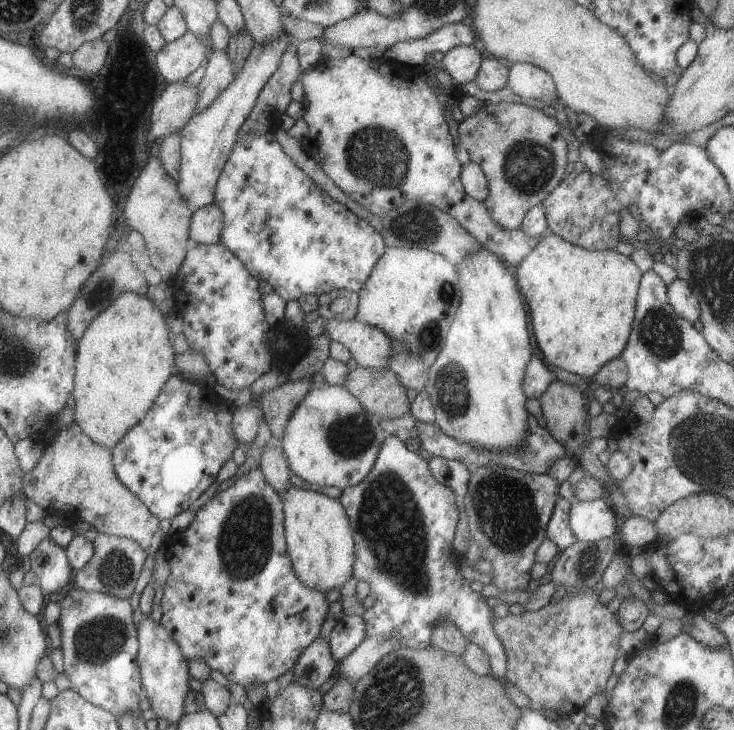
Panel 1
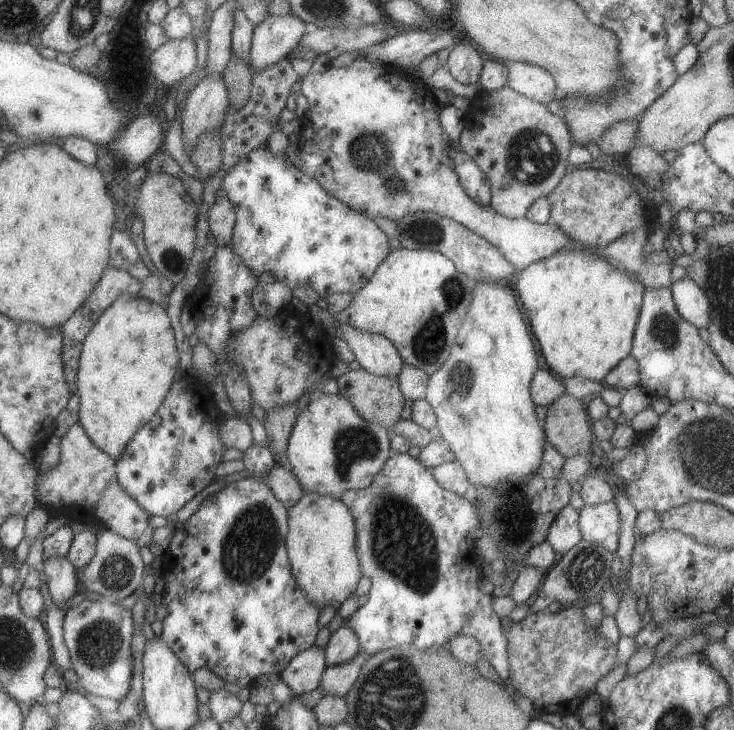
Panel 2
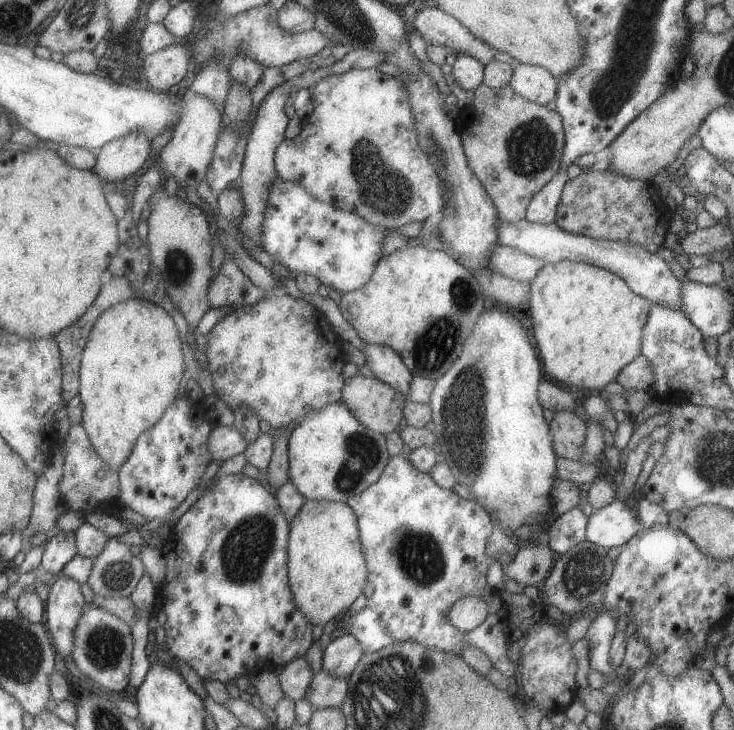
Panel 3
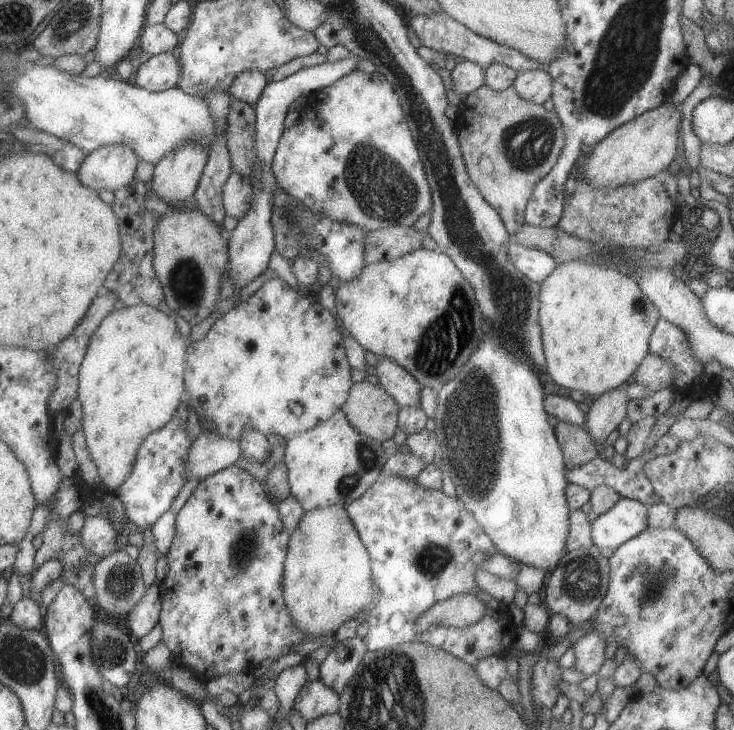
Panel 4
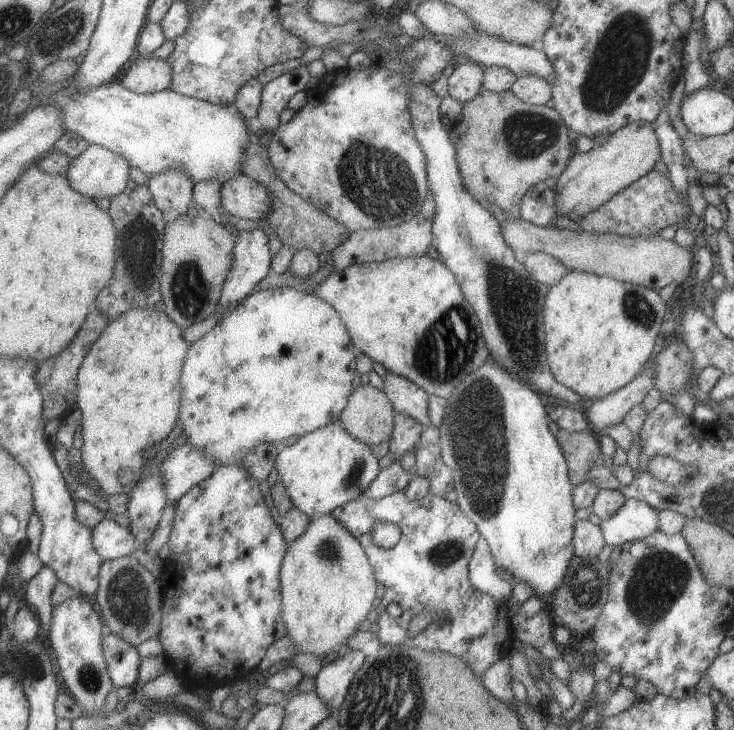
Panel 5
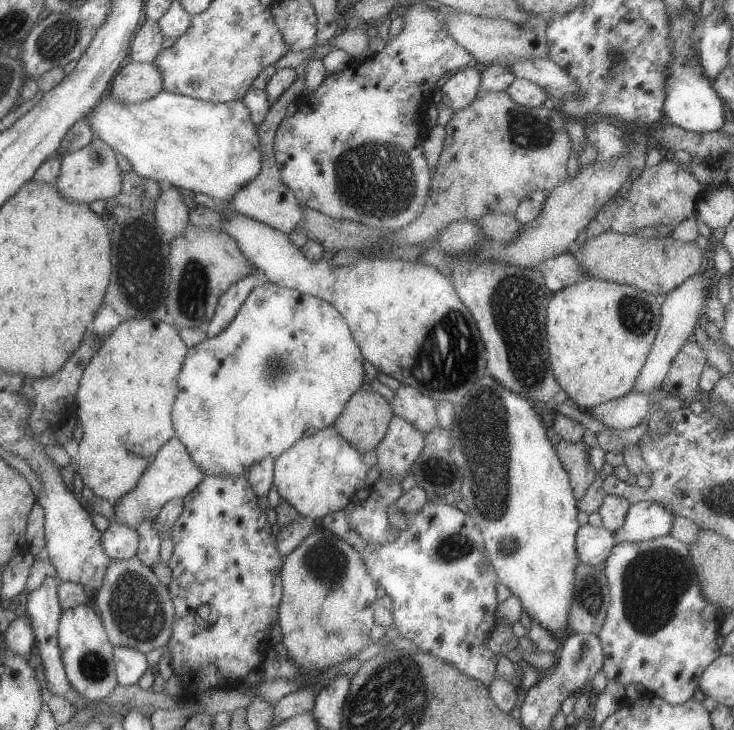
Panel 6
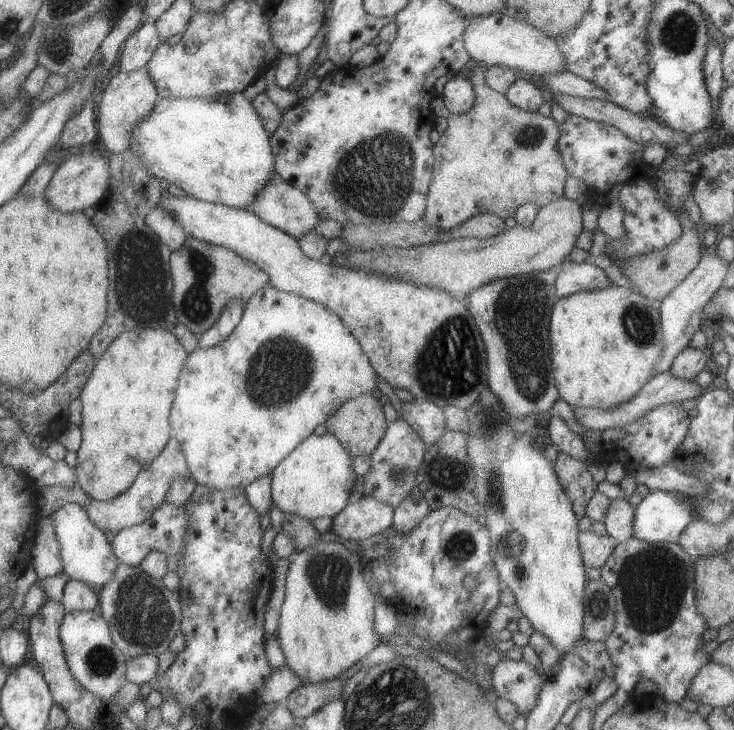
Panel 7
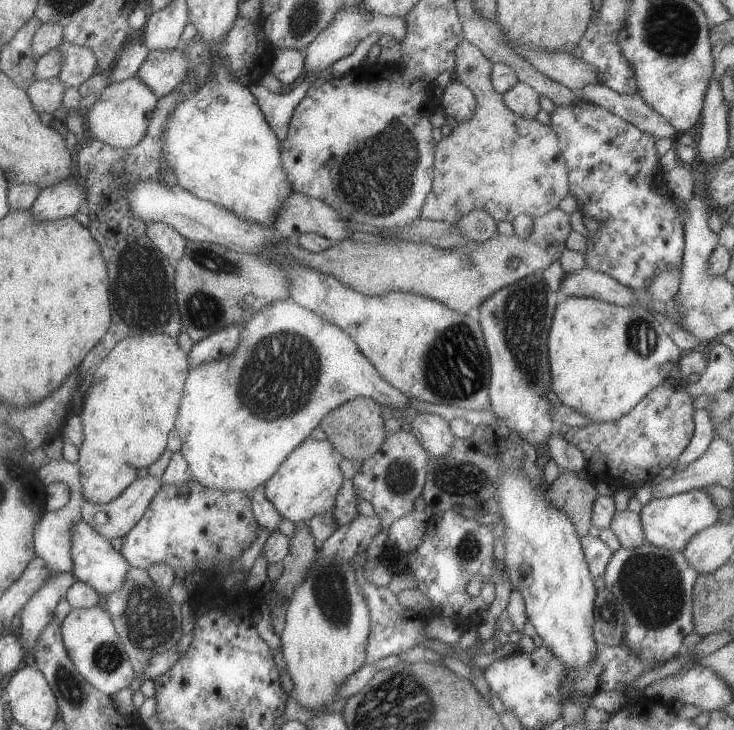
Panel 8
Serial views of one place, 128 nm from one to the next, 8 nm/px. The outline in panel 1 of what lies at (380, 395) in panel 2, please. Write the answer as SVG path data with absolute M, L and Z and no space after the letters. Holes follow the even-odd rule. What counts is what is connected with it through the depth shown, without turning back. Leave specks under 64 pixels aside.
M355 367L349 370L343 382L345 390L357 399L363 410L377 416L379 420L382 418L395 419L403 416L410 410L410 403L407 401L405 388L401 386L399 379L389 369L373 370L370 368Z

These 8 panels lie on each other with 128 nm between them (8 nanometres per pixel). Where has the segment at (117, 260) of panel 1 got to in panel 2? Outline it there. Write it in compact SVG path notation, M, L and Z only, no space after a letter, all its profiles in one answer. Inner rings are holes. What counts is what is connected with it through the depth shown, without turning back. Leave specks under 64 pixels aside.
M107 266L102 273L100 280L93 286L85 301L78 307L71 317L59 328L61 332L62 343L62 364L64 369L64 378L69 386L71 394L76 390L76 378L78 370L78 360L83 340L87 337L89 330L95 325L99 316L121 295L137 295L142 284L138 279L132 278L125 270Z

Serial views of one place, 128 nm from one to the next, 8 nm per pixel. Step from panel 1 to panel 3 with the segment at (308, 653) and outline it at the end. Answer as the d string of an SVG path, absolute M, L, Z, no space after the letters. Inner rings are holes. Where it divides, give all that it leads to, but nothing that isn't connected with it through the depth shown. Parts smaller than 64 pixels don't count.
M304 657L294 658L285 665L278 675L279 686L287 698L296 701L304 697L305 690L313 676L314 674Z

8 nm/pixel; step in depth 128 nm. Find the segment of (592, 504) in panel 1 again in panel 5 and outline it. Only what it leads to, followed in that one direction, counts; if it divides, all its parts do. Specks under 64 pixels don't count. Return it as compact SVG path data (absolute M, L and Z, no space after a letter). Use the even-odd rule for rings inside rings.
M625 499L621 508L599 524L605 545L611 548L624 542L643 540L659 531L658 511L643 501Z

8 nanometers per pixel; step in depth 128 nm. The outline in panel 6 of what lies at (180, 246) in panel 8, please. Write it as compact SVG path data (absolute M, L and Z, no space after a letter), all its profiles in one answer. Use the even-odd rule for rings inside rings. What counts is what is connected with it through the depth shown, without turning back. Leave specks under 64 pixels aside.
M159 183L160 194L155 202L154 218L165 237L179 236L189 223L187 206L183 203L183 190L170 183Z

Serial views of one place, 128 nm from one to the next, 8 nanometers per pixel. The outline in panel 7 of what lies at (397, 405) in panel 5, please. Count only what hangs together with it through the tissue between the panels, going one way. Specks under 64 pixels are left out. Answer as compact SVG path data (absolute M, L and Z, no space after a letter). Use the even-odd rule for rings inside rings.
M412 399L402 404L400 416L414 431L426 447L433 446L448 429L442 408L427 401Z

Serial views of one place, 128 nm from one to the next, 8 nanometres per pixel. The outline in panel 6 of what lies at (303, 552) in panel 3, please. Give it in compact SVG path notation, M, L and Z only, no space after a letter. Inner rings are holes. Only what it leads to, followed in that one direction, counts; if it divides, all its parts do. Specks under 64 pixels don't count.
M315 526L313 532L285 556L280 569L280 580L282 598L276 622L283 635L281 643L297 668L302 670L314 666L322 671L335 668L338 663L353 658L370 643L370 629L374 625L373 612L378 605L375 598L376 585L353 546L336 538L322 526Z

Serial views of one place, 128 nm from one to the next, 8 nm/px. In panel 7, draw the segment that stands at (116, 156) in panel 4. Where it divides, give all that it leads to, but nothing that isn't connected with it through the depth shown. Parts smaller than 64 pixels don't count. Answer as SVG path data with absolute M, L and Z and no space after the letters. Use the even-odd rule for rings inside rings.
M93 143L91 146L82 149L79 155L71 156L65 162L61 162L43 192L50 207L54 207L61 213L71 213L98 206L108 191L108 158L109 153L102 145Z

